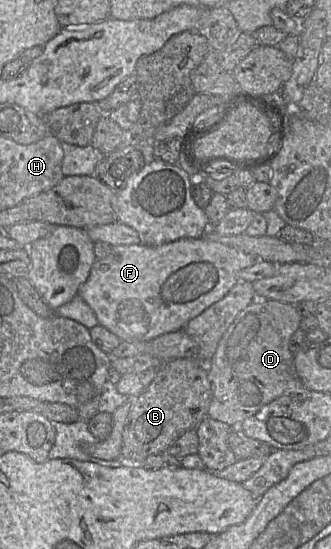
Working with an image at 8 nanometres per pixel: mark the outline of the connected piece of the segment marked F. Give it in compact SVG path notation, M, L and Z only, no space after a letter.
M203 237L181 238L159 246L147 246L143 244L112 246L112 250L106 258L95 261L91 268L88 279L78 289L78 295L81 296L81 298L94 311L99 324L105 329L108 329L110 332L115 334L121 340L121 342L149 342L165 333L170 333L184 329L191 320L195 319L210 306L223 299L239 281L239 273L243 269L253 266L258 261L259 258L255 255L245 253L241 250L234 249L219 242L204 239Z

